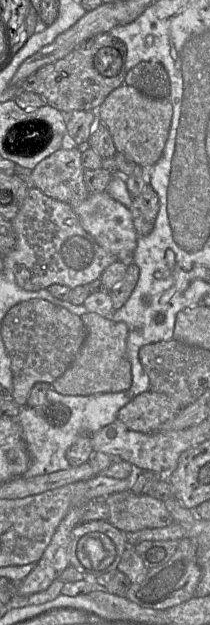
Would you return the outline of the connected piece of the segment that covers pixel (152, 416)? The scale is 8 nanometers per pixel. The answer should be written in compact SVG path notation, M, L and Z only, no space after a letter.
M149 390L122 407L118 412L118 420L130 430L153 433L180 410L167 395Z

